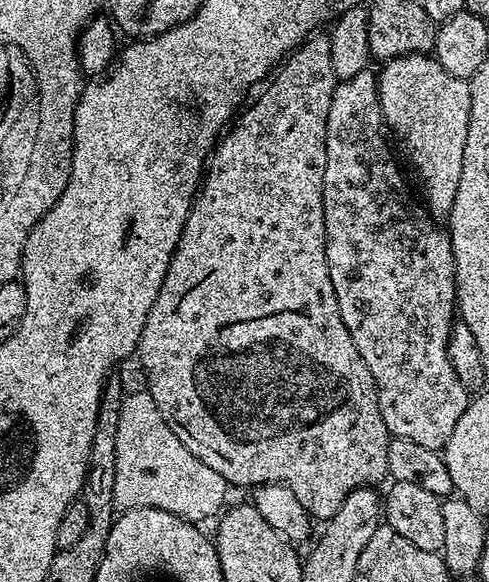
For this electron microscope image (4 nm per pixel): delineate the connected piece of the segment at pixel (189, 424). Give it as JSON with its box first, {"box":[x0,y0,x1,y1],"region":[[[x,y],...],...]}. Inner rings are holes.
{"box":[136,34,392,522],"region":[[[311,34],[278,65],[261,89],[263,92],[235,115],[208,157],[194,205],[190,207],[180,242],[170,259],[168,274],[164,274],[164,282],[156,294],[156,302],[152,302],[152,310],[148,310],[148,322],[144,322],[136,353],[136,360],[146,371],[145,387],[162,415],[185,433],[202,461],[212,466],[216,474],[223,476],[227,485],[286,484],[296,498],[304,502],[304,510],[308,510],[311,517],[319,522],[332,519],[336,510],[344,506],[344,498],[348,498],[352,490],[374,486],[379,483],[377,480],[387,479],[388,446],[392,439],[388,426],[384,426],[384,414],[380,414],[374,375],[372,370],[368,370],[364,358],[360,358],[360,350],[356,350],[356,342],[352,342],[348,326],[344,326],[344,318],[340,316],[340,306],[336,302],[336,290],[332,290],[332,278],[328,274],[324,226],[326,119],[338,82],[338,75],[332,68],[329,35]]]}

